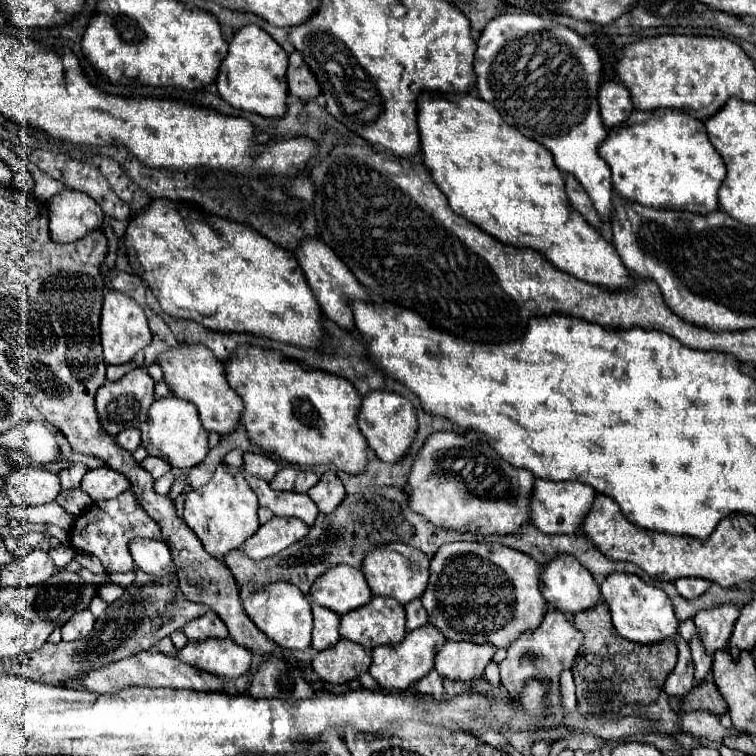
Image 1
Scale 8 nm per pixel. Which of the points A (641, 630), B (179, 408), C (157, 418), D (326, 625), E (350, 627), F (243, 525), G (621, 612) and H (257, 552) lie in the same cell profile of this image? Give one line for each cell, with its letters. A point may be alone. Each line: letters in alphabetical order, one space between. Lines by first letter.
A G
B C
D
E
F
H

